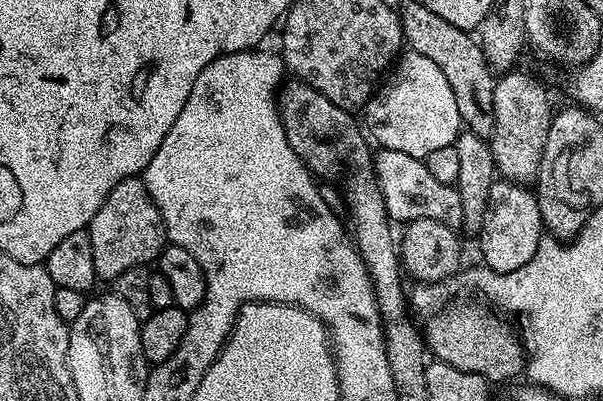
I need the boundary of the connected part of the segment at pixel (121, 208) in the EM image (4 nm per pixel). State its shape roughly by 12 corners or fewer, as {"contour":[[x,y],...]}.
{"contour":[[142,177],[121,180],[89,233],[96,279],[158,259],[163,217]]}

